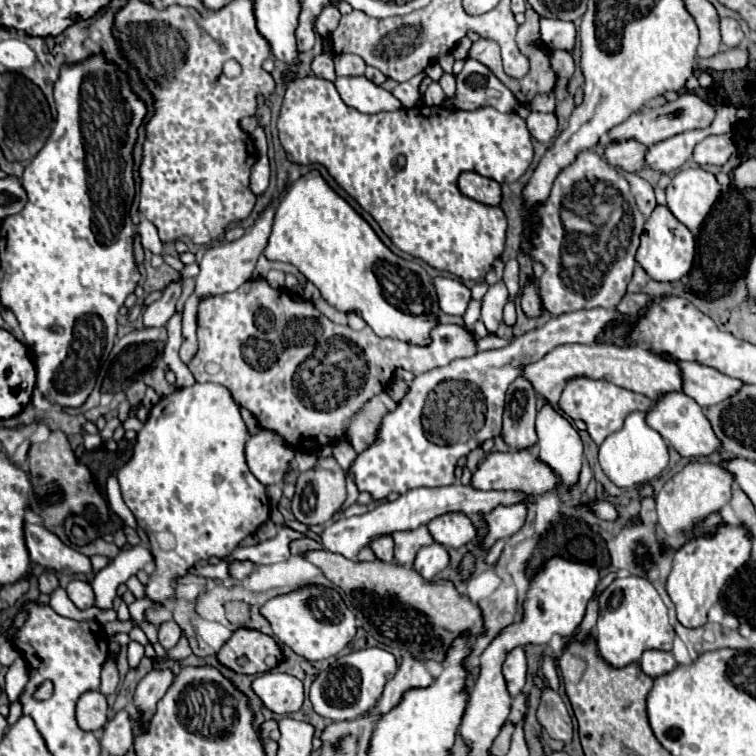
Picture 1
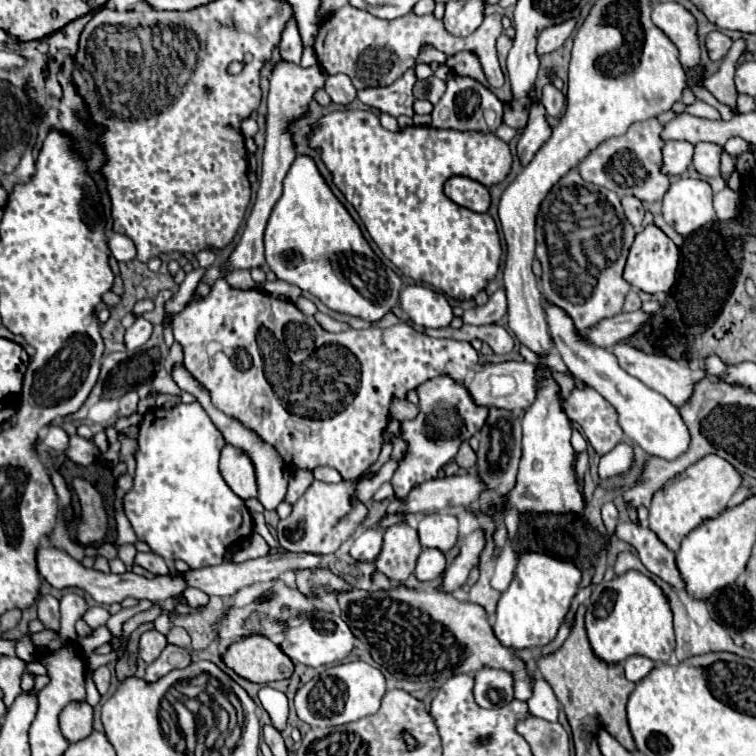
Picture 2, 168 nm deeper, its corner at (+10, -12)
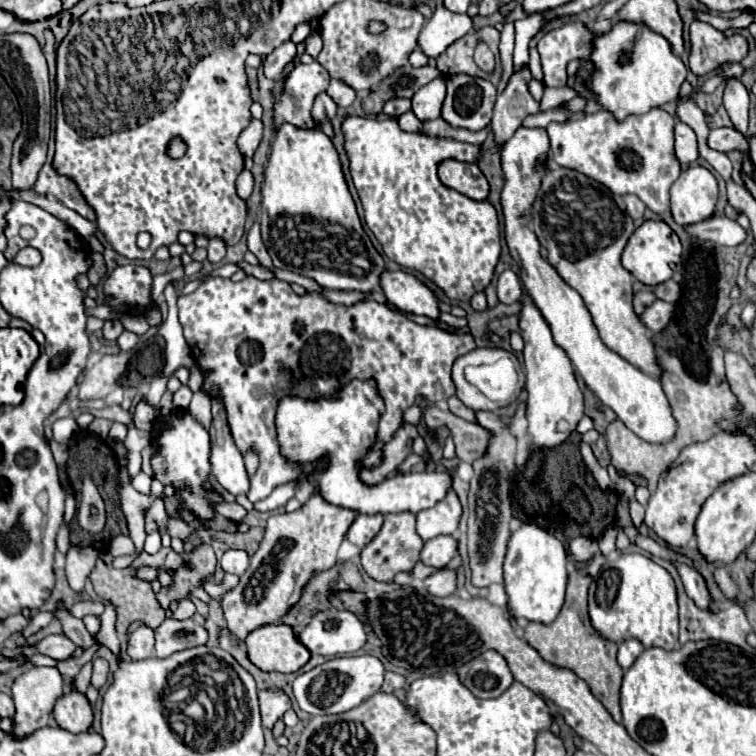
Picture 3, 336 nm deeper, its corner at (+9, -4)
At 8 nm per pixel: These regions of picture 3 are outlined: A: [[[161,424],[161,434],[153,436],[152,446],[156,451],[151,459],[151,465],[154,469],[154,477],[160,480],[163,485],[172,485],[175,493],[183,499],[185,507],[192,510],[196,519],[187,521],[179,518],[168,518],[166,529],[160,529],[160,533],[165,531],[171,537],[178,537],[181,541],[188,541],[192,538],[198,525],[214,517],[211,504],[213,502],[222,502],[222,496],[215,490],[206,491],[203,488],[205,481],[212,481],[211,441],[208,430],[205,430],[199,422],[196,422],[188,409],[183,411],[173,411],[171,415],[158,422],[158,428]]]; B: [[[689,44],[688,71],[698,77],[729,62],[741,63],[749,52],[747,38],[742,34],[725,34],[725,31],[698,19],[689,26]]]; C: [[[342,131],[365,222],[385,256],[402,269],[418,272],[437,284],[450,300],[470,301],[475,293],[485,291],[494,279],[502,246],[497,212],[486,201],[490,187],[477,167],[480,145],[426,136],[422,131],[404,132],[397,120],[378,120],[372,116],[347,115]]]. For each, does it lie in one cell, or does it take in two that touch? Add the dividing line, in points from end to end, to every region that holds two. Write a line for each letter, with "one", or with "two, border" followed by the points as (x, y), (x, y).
A: one
B: one
C: two, border (476, 163), (448, 157), (436, 166), (437, 177), (462, 194), (485, 201)

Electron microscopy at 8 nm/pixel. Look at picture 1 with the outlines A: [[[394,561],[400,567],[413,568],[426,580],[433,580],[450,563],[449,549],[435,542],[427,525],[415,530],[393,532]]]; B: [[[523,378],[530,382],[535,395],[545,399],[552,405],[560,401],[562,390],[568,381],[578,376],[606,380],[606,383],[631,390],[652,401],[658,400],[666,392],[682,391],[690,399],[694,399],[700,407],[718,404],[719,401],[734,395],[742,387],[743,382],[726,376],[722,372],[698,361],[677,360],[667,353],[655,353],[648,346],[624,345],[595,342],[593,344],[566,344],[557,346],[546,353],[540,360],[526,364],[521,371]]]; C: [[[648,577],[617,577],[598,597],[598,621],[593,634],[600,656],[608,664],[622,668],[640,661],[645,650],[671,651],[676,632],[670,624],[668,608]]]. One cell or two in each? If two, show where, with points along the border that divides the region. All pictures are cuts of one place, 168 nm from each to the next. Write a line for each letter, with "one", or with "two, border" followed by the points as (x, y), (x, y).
A: two, border (434, 542), (423, 546), (416, 553), (412, 567)
B: two, border (657, 354), (671, 361), (677, 367), (681, 390)
C: one

